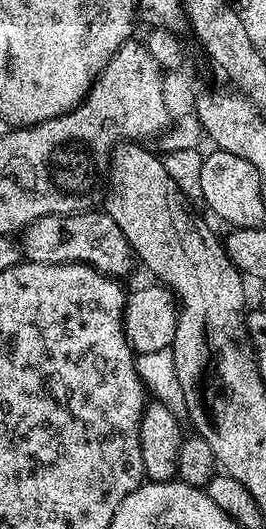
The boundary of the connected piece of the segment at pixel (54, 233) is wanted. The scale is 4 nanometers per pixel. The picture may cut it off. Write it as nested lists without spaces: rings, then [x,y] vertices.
[[[102,209],[81,211],[77,215],[50,215],[33,221],[21,232],[21,255],[28,263],[88,263],[90,267],[112,277],[123,277],[133,264],[131,246],[125,241],[125,233],[117,229],[113,219]]]

